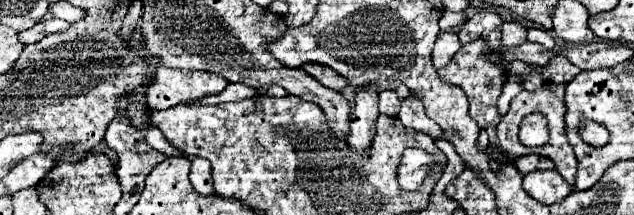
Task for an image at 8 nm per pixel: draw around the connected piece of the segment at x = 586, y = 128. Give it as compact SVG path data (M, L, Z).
M592 120L580 124L580 134L588 144L592 144L592 140L608 140L608 130L602 124L596 124Z

